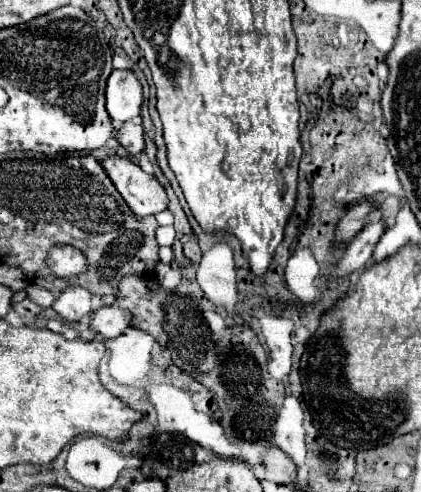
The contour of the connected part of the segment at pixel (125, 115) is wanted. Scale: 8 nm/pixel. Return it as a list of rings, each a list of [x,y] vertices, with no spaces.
[[[113,70],[107,80],[107,106],[113,124],[127,122],[141,112],[143,92],[131,70]]]

